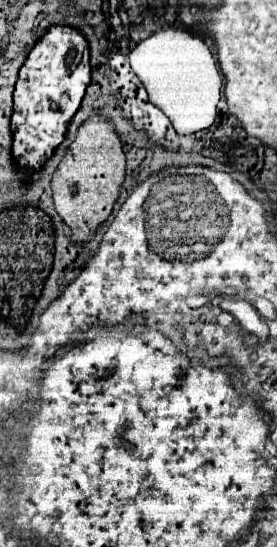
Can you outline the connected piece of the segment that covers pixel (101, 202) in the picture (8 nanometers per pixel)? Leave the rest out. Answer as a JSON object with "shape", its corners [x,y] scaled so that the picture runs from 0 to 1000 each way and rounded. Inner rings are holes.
{"shape":[[[372,208],[314,216],[285,230],[264,263],[235,278],[184,329],[199,384],[213,388],[227,406],[264,420],[256,435],[271,442],[329,439],[343,417],[394,399],[408,373],[430,358],[430,340],[444,325],[451,325],[451,282],[408,223]]]}

